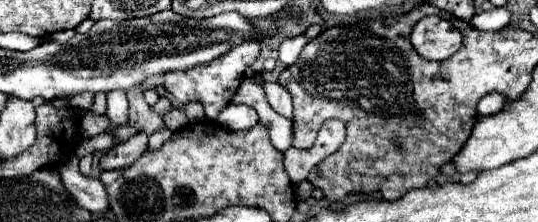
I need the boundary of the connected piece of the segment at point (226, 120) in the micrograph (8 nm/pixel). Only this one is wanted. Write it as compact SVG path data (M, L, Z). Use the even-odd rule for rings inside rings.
M228 105L216 121L226 129L250 129L258 123L258 113L250 105Z

